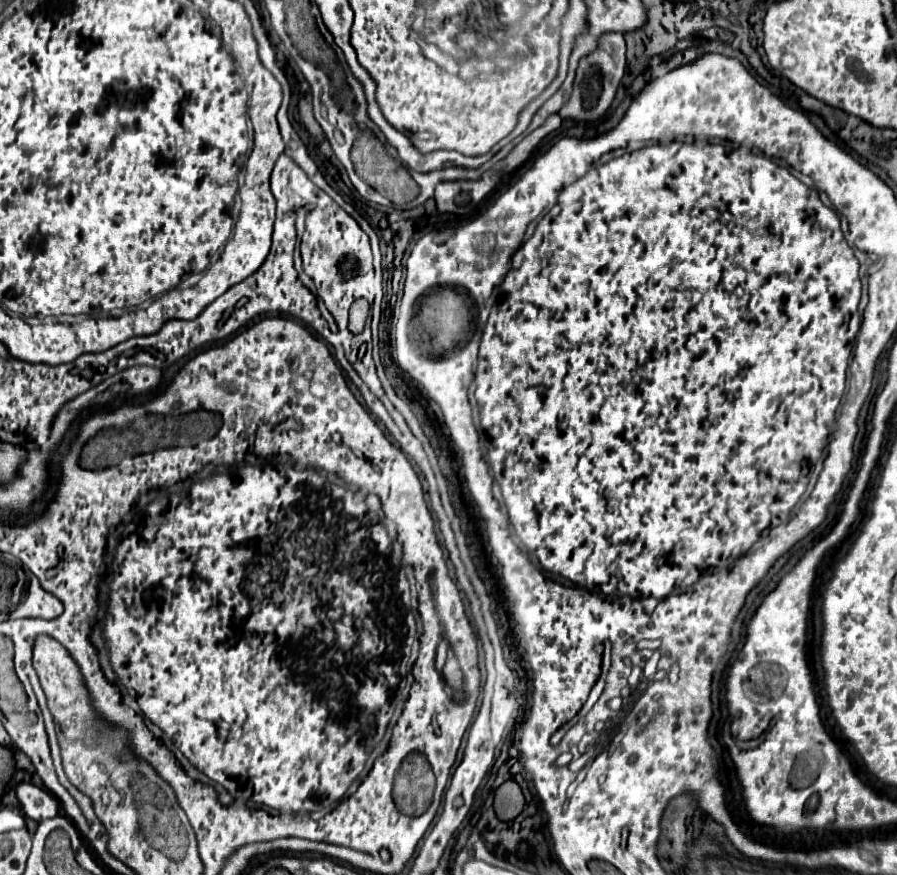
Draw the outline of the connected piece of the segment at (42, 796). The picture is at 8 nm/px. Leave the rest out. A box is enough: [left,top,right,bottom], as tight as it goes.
[17,783,59,823]

